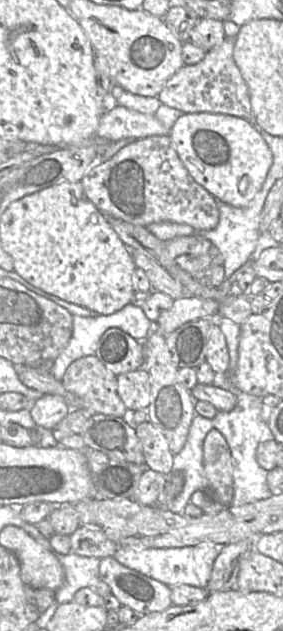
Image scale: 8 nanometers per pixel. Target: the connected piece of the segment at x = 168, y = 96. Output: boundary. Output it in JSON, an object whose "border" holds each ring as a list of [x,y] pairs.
{"border":[[[226,36],[220,45],[206,52],[204,58],[199,63],[194,65],[183,65],[166,82],[164,88],[157,96],[161,104],[179,110],[183,114],[214,113],[253,120],[248,87],[233,59],[234,45],[235,38]]]}

